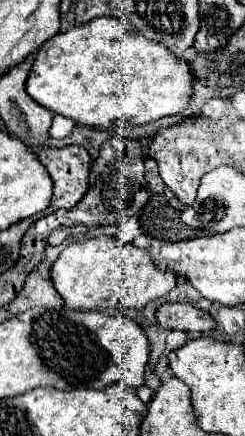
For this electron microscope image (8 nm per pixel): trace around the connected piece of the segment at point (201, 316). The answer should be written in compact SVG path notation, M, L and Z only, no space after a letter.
M163 303L155 311L157 323L163 329L179 329L179 331L199 331L207 333L215 327L215 321L205 311L193 307L191 303Z

